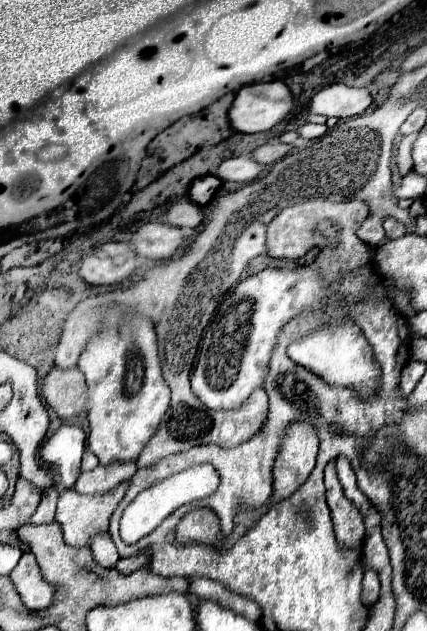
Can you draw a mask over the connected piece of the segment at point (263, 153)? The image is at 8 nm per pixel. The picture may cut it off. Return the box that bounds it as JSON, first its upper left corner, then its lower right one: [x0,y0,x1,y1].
[252,142,294,164]

